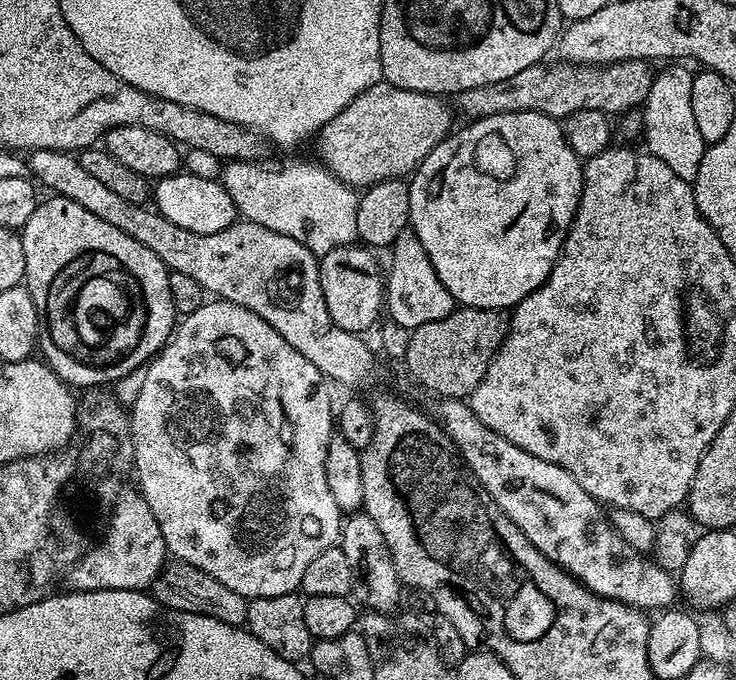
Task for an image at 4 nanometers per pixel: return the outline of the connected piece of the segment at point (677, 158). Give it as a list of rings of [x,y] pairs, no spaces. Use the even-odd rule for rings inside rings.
[[[668,72],[655,77],[648,99],[643,105],[644,134],[643,143],[648,143],[647,151],[657,156],[678,178],[693,181],[698,174],[698,166],[704,157],[705,143],[702,134],[698,134],[698,126],[694,123],[694,110],[690,110],[691,79],[672,80]]]

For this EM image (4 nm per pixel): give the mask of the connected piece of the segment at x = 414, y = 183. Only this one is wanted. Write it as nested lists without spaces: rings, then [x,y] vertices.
[[[514,112],[494,114],[492,117],[482,117],[480,119],[473,119],[468,125],[469,128],[464,128],[453,131],[447,136],[443,142],[438,146],[434,146],[434,150],[430,150],[430,154],[422,161],[419,168],[411,173],[410,183],[408,184],[408,193],[410,194],[410,214],[408,215],[408,222],[410,231],[416,235],[418,242],[422,242],[422,246],[426,246],[426,254],[430,254],[430,262],[434,266],[434,270],[438,274],[438,278],[442,282],[442,286],[446,290],[450,290],[450,294],[455,298],[457,305],[466,308],[494,308],[497,310],[512,310],[516,305],[521,304],[534,290],[538,290],[544,283],[547,282],[548,276],[552,272],[552,268],[556,265],[556,260],[560,256],[561,250],[564,248],[564,239],[568,237],[568,232],[572,229],[572,219],[576,217],[576,210],[580,207],[580,194],[584,190],[584,169],[580,157],[574,154],[574,150],[570,150],[570,146],[564,137],[564,129],[559,119],[552,119],[546,114],[536,112]]]

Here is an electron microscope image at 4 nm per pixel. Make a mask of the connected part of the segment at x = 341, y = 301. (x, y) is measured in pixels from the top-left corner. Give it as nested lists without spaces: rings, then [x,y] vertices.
[[[345,246],[342,248],[335,248],[334,250],[326,253],[326,255],[319,257],[320,262],[320,281],[322,282],[322,294],[326,298],[326,310],[330,310],[330,318],[340,327],[342,330],[350,330],[351,332],[357,334],[364,334],[367,333],[367,328],[371,326],[372,323],[375,322],[376,319],[379,318],[380,312],[382,316],[382,309],[385,307],[386,304],[386,284],[385,281],[382,279],[380,280],[380,268],[376,265],[376,260],[372,256],[373,253],[369,251],[367,247],[364,246]]]

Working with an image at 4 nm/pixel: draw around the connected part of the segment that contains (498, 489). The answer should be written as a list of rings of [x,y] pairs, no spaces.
[[[444,398],[439,403],[438,423],[452,439],[453,448],[459,452],[468,469],[490,494],[492,501],[505,512],[510,522],[514,522],[514,526],[518,526],[518,530],[522,530],[522,534],[526,534],[526,538],[542,555],[554,561],[559,568],[565,568],[573,578],[599,596],[630,604],[641,610],[668,610],[675,605],[672,603],[678,599],[678,584],[673,573],[667,572],[645,553],[634,550],[634,546],[630,546],[630,542],[626,542],[626,538],[618,534],[605,509],[561,464],[551,464],[542,458],[534,458],[534,454],[514,446],[514,442],[502,438],[502,434],[490,430],[490,426],[486,426],[476,417],[471,403],[460,398]]]

